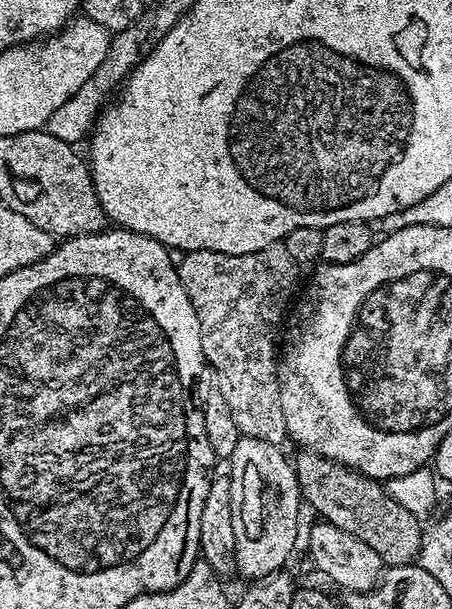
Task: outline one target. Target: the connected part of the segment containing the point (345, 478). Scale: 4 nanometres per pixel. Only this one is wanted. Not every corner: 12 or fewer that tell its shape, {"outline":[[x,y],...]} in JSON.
{"outline":[[310,450],[301,497],[386,566],[421,552],[423,523],[377,478]]}

